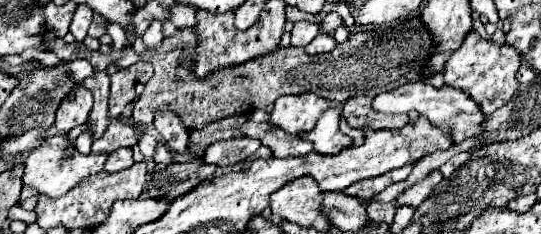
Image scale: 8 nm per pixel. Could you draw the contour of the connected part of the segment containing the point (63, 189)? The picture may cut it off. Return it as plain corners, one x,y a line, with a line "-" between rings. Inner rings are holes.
52,135
48,139
44,139
42,145
32,149
28,159
26,159
26,167
24,167
24,175
22,175
22,185
36,189
40,195
56,199
56,197
66,195
76,183
80,183
88,175
94,175
94,173
102,171
106,155
80,155
80,153
74,153
72,157
62,159
66,145
68,145
68,137
66,135
62,135
62,137
60,135

